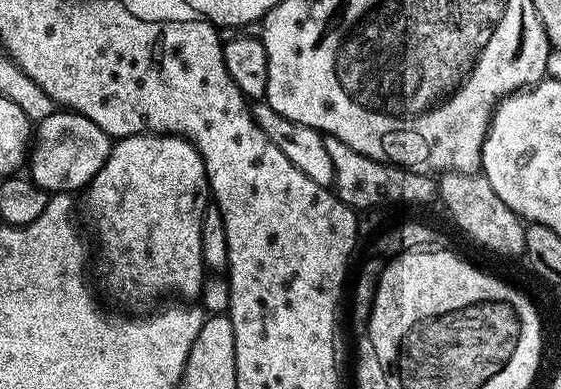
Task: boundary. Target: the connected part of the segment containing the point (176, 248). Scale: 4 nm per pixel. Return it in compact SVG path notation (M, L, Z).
M142 134L140 136L123 136L112 145L110 156L103 162L102 168L84 189L85 208L93 219L93 232L97 235L97 252L95 248L95 264L97 260L97 276L105 287L105 292L113 300L121 304L129 304L134 300L137 304L149 304L160 296L193 296L200 297L207 269L201 260L201 223L207 207L207 181L205 163L195 146L181 136L164 134Z

